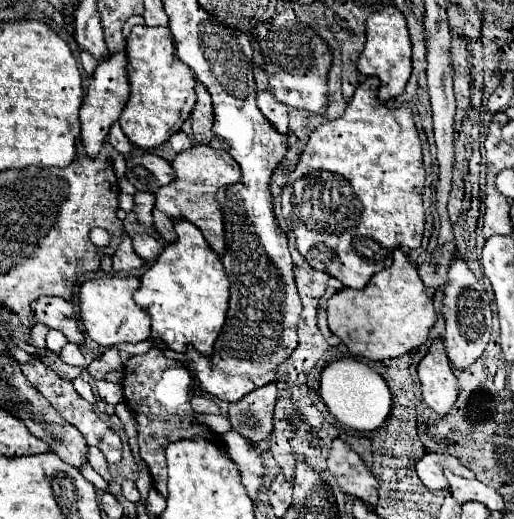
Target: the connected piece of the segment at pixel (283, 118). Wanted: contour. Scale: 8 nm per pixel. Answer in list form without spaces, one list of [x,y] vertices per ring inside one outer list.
[[[261,92],[257,96],[257,106],[263,112],[263,116],[269,120],[269,124],[279,132],[279,134],[287,134],[287,114],[289,108],[285,104],[279,104],[271,92]]]

